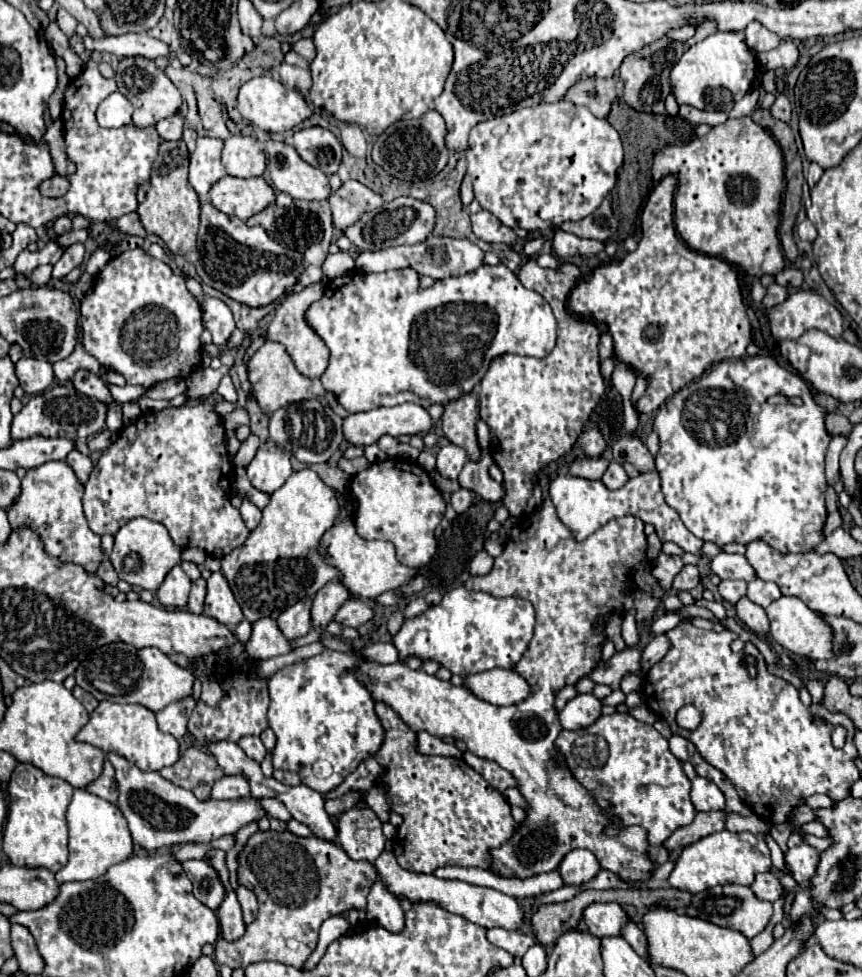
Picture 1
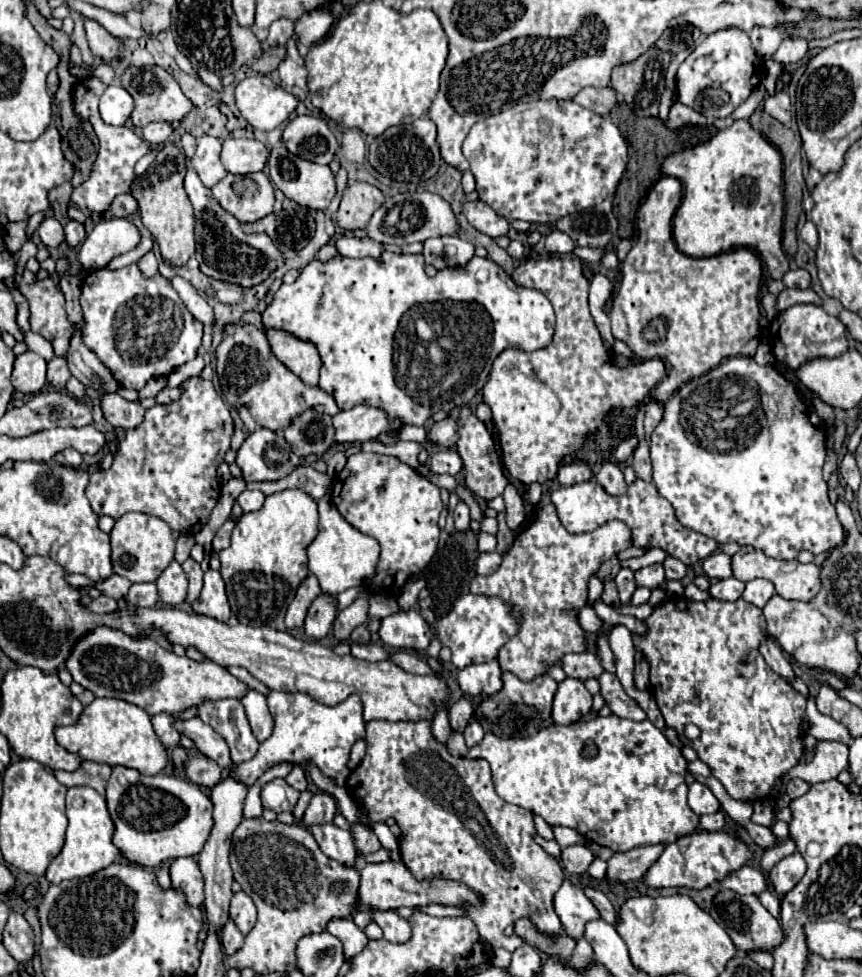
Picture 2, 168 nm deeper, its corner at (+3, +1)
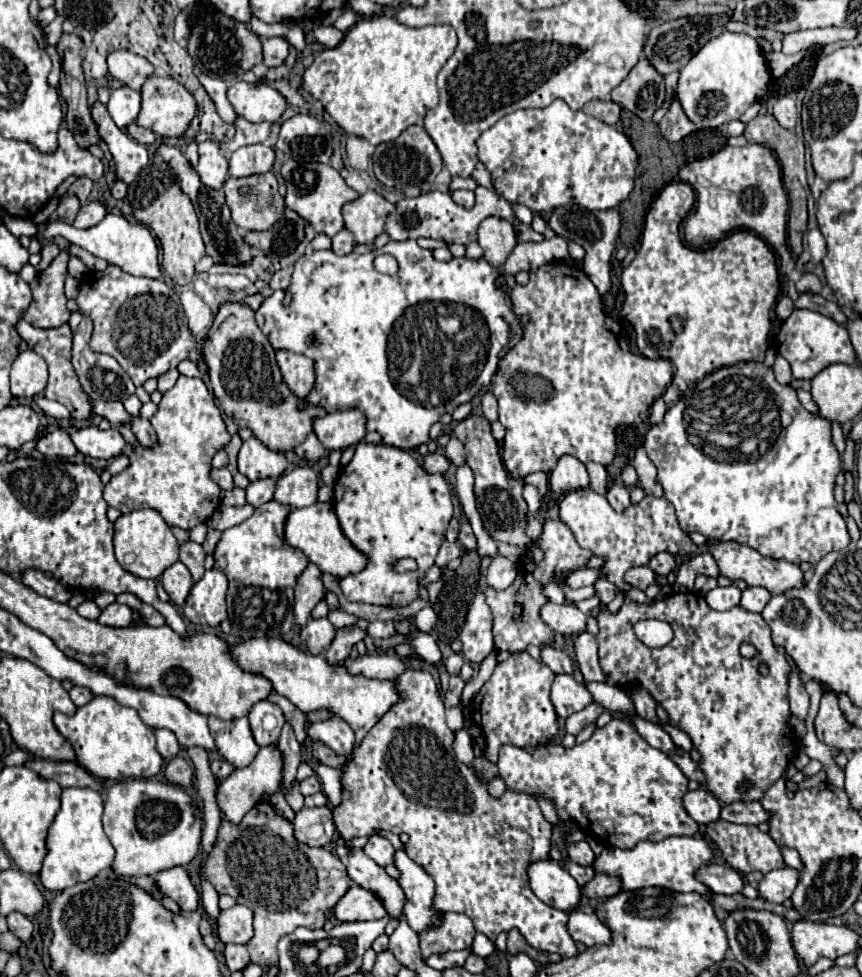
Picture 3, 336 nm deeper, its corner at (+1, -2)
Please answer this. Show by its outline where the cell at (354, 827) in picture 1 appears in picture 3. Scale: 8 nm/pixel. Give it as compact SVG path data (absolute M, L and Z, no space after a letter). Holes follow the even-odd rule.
M370 836L368 844L364 846L364 852L378 864L378 866L386 866L392 864L392 856L394 856L394 846L382 838L382 836Z

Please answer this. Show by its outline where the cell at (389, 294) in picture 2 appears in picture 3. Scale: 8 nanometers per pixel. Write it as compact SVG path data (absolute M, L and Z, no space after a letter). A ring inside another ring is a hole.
M404 240L404 242L390 242L386 244L382 250L374 250L374 252L366 252L366 254L348 254L348 256L338 256L334 254L332 250L318 250L318 252L312 252L312 254L304 254L296 264L294 264L294 272L292 272L292 284L290 284L290 296L292 296L292 302L290 304L284 304L284 292L274 292L270 298L266 298L262 302L262 306L258 308L256 312L256 322L260 326L260 330L266 334L266 338L270 340L270 344L276 348L276 350L290 350L290 352L298 352L298 354L304 354L308 358L314 360L316 364L316 386L312 388L312 392L304 398L304 404L314 404L314 406L322 406L326 408L326 412L342 412L342 410L348 410L348 408L358 408L366 414L368 422L366 422L366 428L368 430L376 430L380 436L382 436L382 442L384 444L390 444L390 446L396 446L396 448L402 448L402 450L412 450L420 444L426 444L428 442L428 430L434 422L440 420L442 414L446 412L454 412L460 404L466 404L470 402L474 396L478 396L492 380L494 372L496 372L496 364L500 360L500 354L502 350L508 346L508 342L512 340L512 324L522 324L518 320L518 314L514 312L512 308L512 302L510 302L510 294L508 294L508 288L496 284L500 276L500 270L496 266L492 266L486 258L452 258L448 262L438 262L432 258L432 252L430 250L424 250L420 248L414 240ZM378 254L390 254L398 260L398 272L394 276L388 276L388 274L380 274L376 272L374 268L374 258ZM438 316L460 316L460 322L462 322L462 328L460 328L460 334L456 334L454 338L448 338L440 326L438 326Z

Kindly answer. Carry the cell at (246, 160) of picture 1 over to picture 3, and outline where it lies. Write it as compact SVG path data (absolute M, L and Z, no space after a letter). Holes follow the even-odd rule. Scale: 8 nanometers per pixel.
M252 144L232 152L228 174L234 178L264 174L272 170L272 166L274 166L274 150L264 144Z

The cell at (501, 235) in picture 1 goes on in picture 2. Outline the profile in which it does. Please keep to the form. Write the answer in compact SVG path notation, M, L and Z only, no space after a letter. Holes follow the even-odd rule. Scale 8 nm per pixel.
M466 201L464 203L464 211L466 219L482 233L486 233L488 237L496 239L500 235L508 233L508 221L504 217L500 217L494 209L490 209L484 201Z

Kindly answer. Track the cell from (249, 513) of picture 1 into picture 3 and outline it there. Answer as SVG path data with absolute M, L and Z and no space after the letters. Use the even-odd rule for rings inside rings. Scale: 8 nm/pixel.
M264 478L264 480L252 482L252 484L246 488L246 502L248 502L250 506L258 508L258 506L262 506L262 504L266 504L266 502L272 500L274 488L276 488L276 484L274 484L272 478Z

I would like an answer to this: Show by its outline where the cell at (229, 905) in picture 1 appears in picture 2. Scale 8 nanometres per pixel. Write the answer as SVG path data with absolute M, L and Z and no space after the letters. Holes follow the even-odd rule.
M228 921L220 931L220 941L222 941L224 953L234 955L244 945L244 935L236 929L236 925L232 921Z

